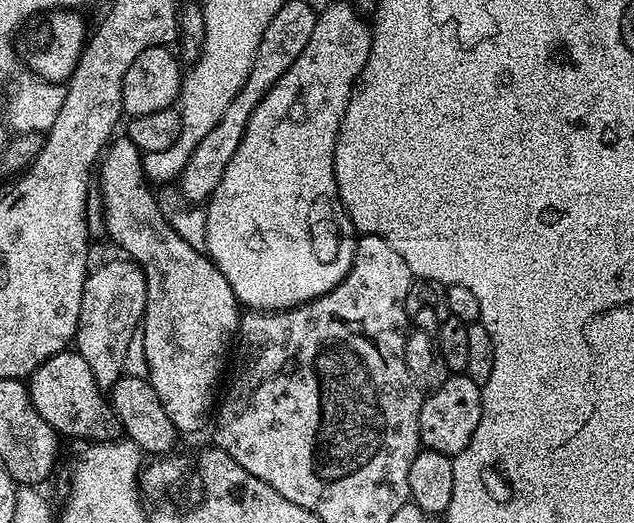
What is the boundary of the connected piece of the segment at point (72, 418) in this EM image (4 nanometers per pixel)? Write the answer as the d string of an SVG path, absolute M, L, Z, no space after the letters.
M65 350L54 354L54 358L50 358L46 362L42 362L42 366L38 366L38 370L32 373L27 381L28 393L34 402L34 408L38 410L38 414L42 414L42 418L46 418L46 422L50 422L50 426L58 433L68 436L96 436L97 441L107 441L108 420L110 424L110 404L106 399L105 393L98 386L98 382L94 378L94 374L90 370L90 366L86 366L86 358L82 358L79 352L75 350Z

